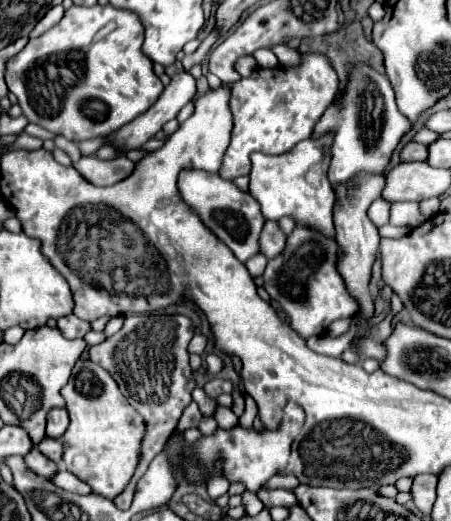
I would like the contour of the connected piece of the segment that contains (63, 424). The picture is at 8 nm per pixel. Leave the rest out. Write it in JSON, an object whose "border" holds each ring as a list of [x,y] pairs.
{"border":[[[64,408],[50,410],[48,424],[46,424],[46,436],[58,440],[58,438],[62,438],[66,428],[68,428],[68,412]]]}

